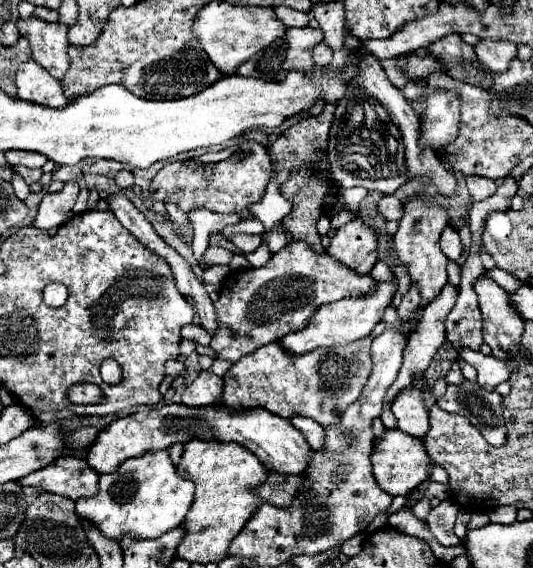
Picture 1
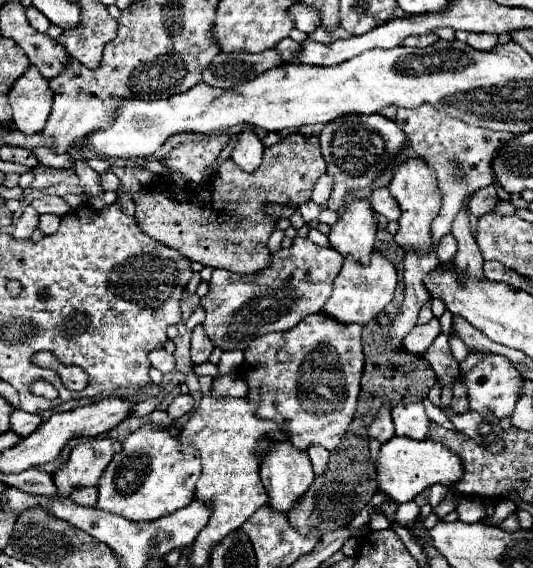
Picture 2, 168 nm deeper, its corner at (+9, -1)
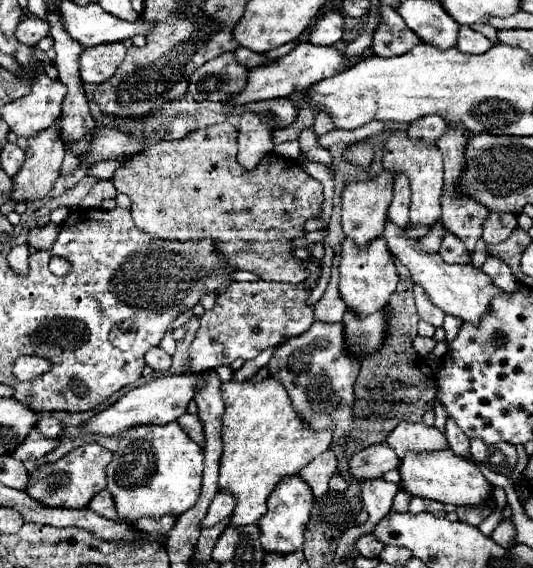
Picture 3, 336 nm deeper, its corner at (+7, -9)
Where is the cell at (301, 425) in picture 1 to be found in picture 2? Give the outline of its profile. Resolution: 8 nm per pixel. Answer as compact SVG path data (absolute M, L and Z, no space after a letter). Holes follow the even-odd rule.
M312 447L308 449L308 455L310 455L310 461L314 465L314 473L322 473L326 467L328 467L328 451L324 447Z

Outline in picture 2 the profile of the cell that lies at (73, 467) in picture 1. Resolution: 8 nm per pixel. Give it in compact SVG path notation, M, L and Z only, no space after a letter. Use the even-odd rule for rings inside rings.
M82 487L78 491L74 491L70 495L70 499L78 505L84 505L84 507L94 507L94 503L98 501L98 489L96 487Z

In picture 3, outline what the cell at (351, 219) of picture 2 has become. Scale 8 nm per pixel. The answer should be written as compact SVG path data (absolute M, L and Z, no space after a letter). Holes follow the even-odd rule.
M382 171L372 181L360 181L360 183L348 183L342 191L342 229L348 239L352 239L358 247L366 247L370 241L382 237L384 223L386 223L386 211L392 201L392 181L394 175L388 175L388 171Z

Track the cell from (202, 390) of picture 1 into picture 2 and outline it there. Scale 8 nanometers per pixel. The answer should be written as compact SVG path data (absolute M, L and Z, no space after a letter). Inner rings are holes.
M178 395L178 397L174 397L174 401L168 407L168 415L170 415L172 421L178 421L180 417L184 417L184 415L188 415L192 411L194 411L192 395Z

